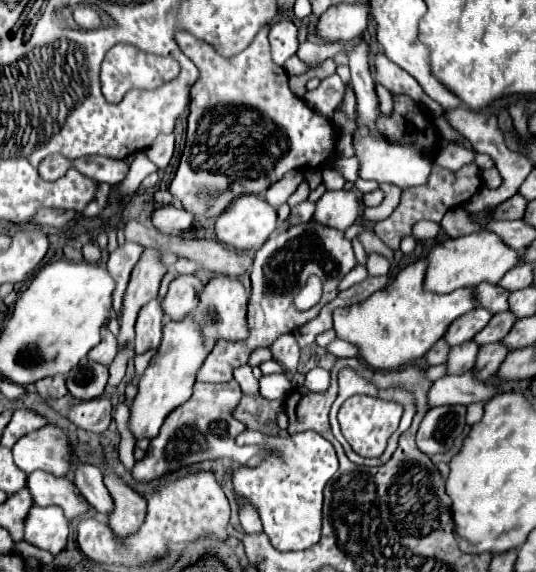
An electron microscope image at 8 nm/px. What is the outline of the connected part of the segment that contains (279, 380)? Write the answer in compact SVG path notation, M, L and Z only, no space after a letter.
M283 372L262 376L259 379L259 392L268 400L285 400L291 394L291 390L291 380Z

